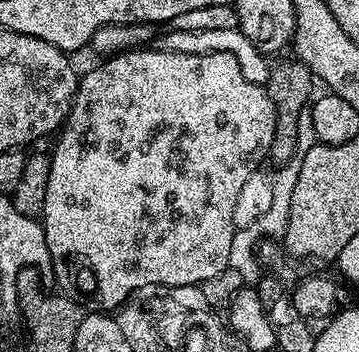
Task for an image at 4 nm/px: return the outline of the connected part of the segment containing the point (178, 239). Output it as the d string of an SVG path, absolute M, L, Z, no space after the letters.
M134 48L106 57L102 62L105 62L102 66L80 75L77 94L56 135L57 143L49 154L47 200L41 203L39 214L45 227L49 262L57 273L57 282L62 286L60 289L82 307L97 312L113 312L124 306L137 290L148 286L201 286L229 269L231 240L235 233L232 222L235 200L247 178L260 171L263 166L261 161L264 163L268 159L275 132L276 112L266 87L251 84L251 80L243 76L235 56L227 52L184 54L156 48Z

